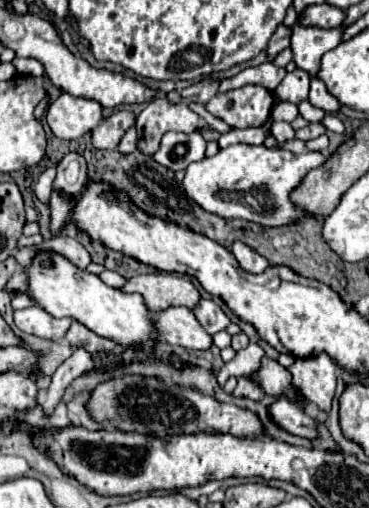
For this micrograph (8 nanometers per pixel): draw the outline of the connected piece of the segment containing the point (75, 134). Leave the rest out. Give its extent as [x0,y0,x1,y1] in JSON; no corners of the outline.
[46,94,102,140]

